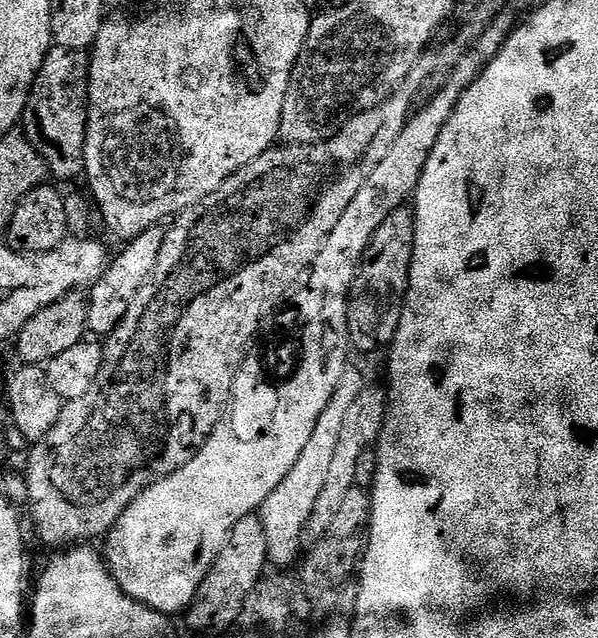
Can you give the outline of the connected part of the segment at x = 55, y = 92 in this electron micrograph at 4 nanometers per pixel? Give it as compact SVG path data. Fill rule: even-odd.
M63 45L53 46L36 78L36 84L32 87L32 95L28 98L28 104L24 110L22 120L22 131L33 149L38 152L44 160L47 170L53 171L60 179L76 179L85 174L84 170L84 142L88 132L88 113L86 104L88 102L88 72L90 70L90 59L83 50L65 47Z

